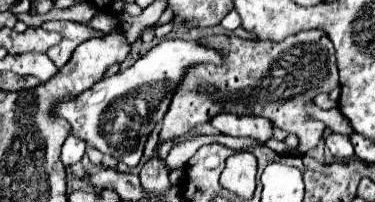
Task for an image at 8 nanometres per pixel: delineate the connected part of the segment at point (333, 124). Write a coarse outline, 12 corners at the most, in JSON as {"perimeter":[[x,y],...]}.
{"perimeter":[[314,103],[308,113],[324,121],[330,131],[350,135],[350,121],[338,111],[324,111]]}

